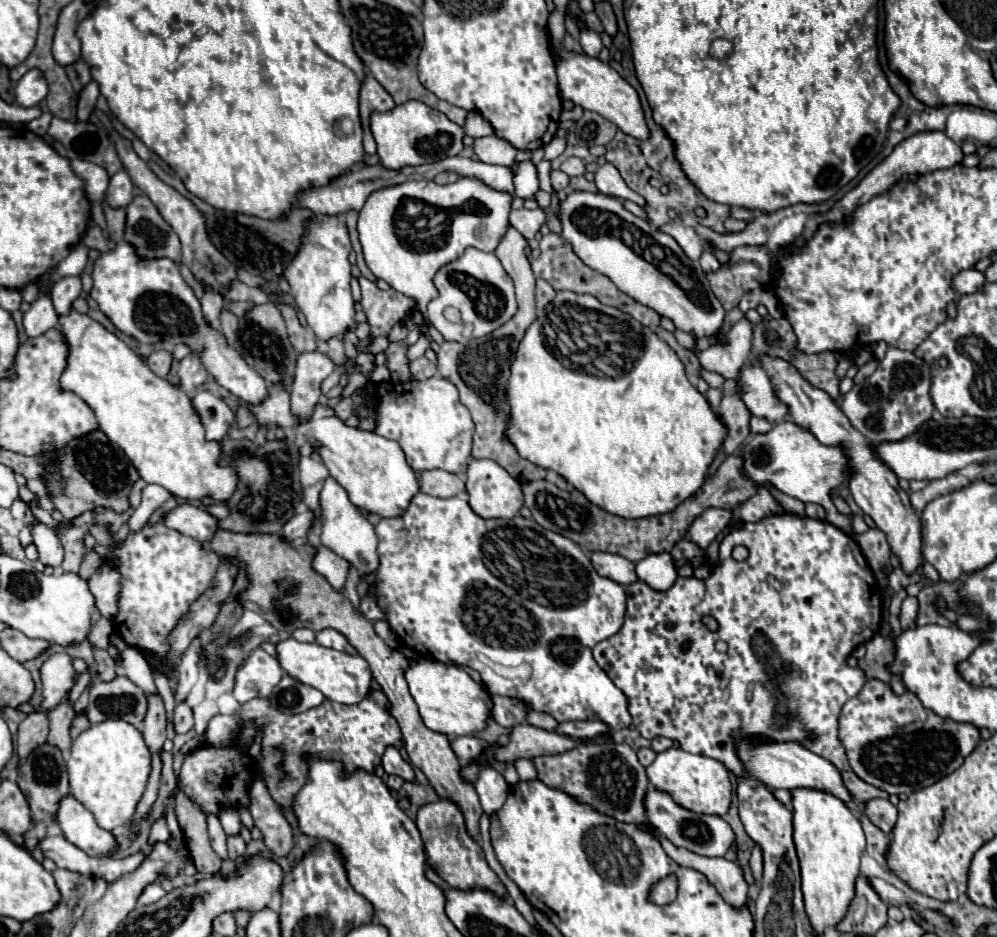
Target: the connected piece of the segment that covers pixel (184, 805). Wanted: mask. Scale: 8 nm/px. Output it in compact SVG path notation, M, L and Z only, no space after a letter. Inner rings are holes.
M183 792L177 796L177 820L179 826L185 828L185 838L197 872L221 874L221 858L211 848L205 814L197 812L197 808L193 808L189 800L185 800Z

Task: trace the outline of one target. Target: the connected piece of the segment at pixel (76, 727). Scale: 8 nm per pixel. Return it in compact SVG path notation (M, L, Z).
M79 714L75 720L73 720L73 726L71 726L71 736L73 738L77 738L83 730L87 730L91 726L91 722L89 722L89 718L85 716L85 714Z

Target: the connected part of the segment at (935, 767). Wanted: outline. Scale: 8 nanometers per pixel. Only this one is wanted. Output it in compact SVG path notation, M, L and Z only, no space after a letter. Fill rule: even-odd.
M869 680L865 688L845 702L839 716L839 740L847 750L851 770L889 794L911 794L955 772L977 746L979 730L927 710L913 692L895 694L887 682Z

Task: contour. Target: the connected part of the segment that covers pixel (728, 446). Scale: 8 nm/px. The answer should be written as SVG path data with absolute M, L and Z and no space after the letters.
M727 380L723 384L723 400L719 406L719 416L721 416L723 424L729 428L729 436L723 442L723 450L727 454L733 454L741 448L741 444L751 434L751 430L749 430L751 412L747 410L745 402L741 400L739 380Z

